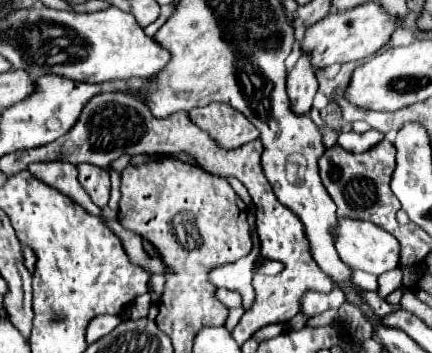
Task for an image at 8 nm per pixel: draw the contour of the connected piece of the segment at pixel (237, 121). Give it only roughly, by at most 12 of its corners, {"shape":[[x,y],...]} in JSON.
{"shape":[[220,102],[188,118],[222,144],[238,148],[258,138],[244,114]]}

